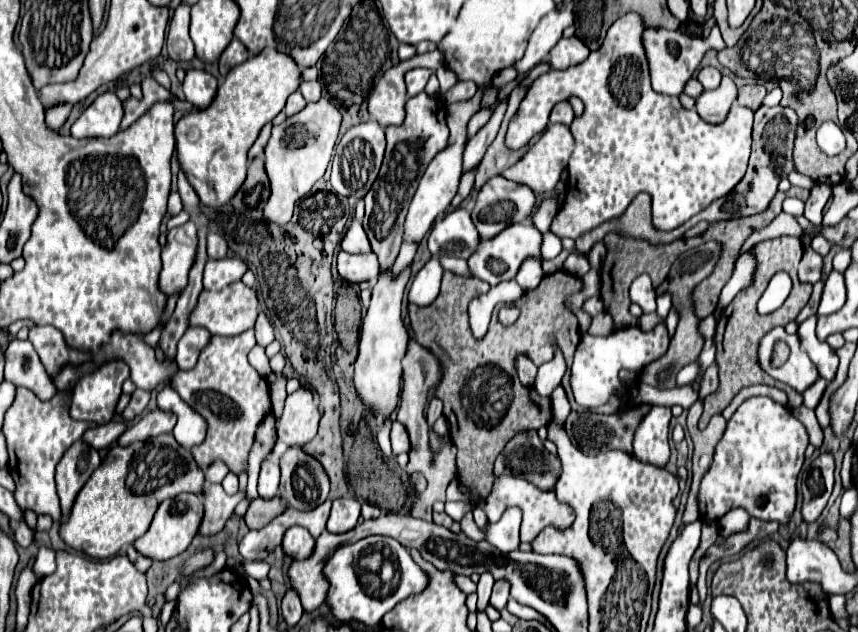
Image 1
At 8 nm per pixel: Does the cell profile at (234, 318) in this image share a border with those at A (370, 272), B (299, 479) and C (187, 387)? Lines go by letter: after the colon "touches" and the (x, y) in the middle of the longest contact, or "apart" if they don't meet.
A: apart
B: apart
C: touches (232, 335)

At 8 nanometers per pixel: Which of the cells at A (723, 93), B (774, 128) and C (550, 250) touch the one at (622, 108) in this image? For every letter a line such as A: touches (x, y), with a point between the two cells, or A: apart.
A: touches (708, 121)
B: touches (749, 156)
C: touches (555, 234)

